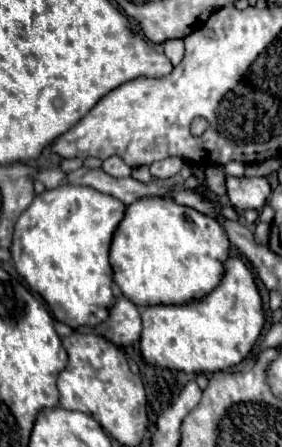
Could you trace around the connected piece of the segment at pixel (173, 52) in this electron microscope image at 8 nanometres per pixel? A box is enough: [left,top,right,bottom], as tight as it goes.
[164,39,184,65]

